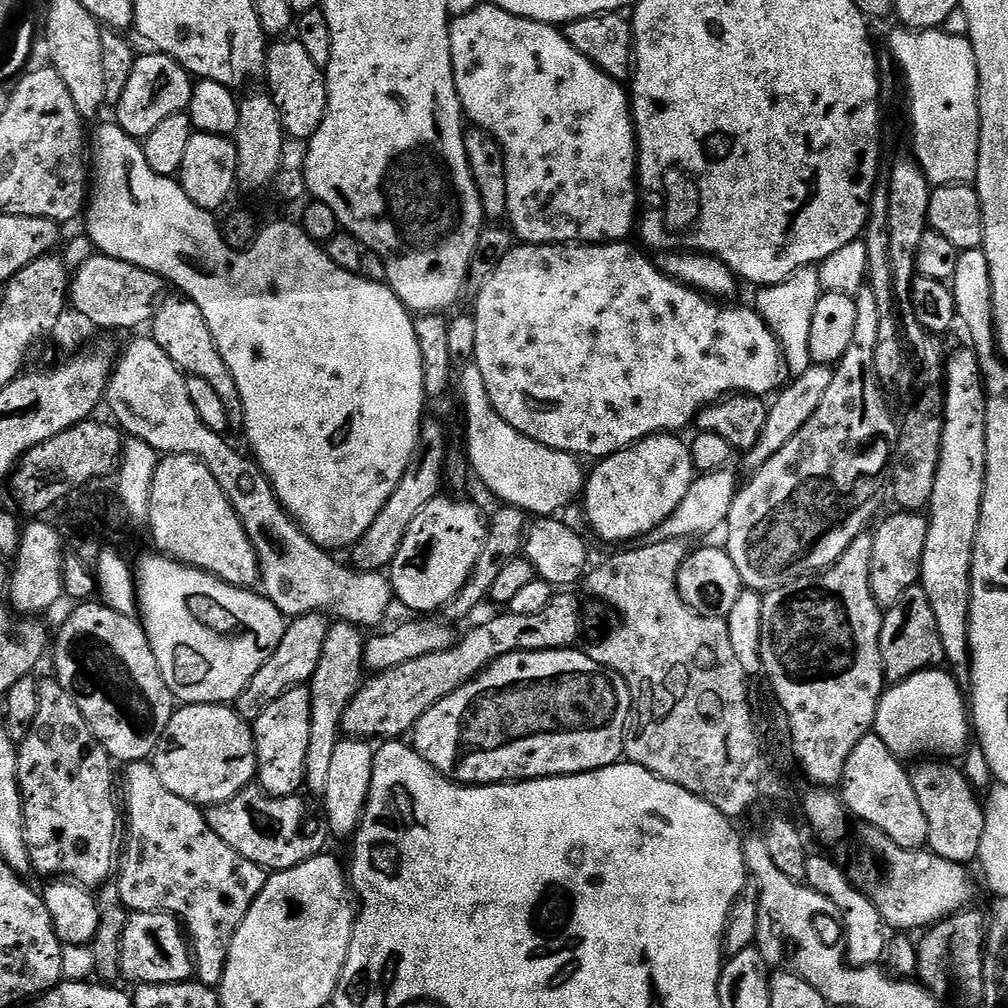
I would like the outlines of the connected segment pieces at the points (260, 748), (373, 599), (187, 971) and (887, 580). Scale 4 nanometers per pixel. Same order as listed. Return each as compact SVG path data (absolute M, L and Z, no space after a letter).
M307 687L281 694L252 724L256 739L256 780L272 796L294 796L305 787L306 750L310 748L310 696Z
M151 338L132 340L125 346L124 353L118 356L112 369L112 375L108 378L106 408L116 415L115 423L131 439L146 442L152 449L164 456L193 456L194 459L204 463L206 470L210 470L210 474L214 474L214 482L218 482L218 486L222 486L222 494L226 494L230 506L234 506L234 510L254 546L256 558L260 563L259 587L262 589L262 594L284 617L295 618L311 612L319 612L331 614L333 617L336 615L336 618L343 623L354 624L361 630L379 629L376 627L383 622L388 607L394 604L391 579L383 571L365 572L351 566L343 568L332 557L335 555L329 549L318 547L302 531L299 524L280 505L280 499L277 498L276 491L272 489L268 475L261 470L255 459L248 454L243 456L238 449L231 448L224 441L225 437L221 433L210 430L210 426L206 426L200 421L198 410L194 410L194 402L190 402L185 373L176 368L174 362L170 362L166 350L162 350L162 346L155 344Z
M132 912L125 922L121 935L120 975L124 980L133 980L133 985L142 984L183 984L194 976L194 957L190 941L181 921L168 912Z
M893 511L893 516L888 516L880 525L875 525L876 533L871 533L872 561L870 562L870 590L879 602L881 609L887 610L906 594L906 590L917 587L920 583L920 567L922 566L922 550L926 546L928 521L919 512Z

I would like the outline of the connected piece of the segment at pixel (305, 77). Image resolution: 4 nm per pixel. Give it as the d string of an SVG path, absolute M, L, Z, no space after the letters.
M280 38L269 47L263 79L268 80L267 91L276 104L285 137L292 139L293 136L301 142L311 140L312 135L322 126L322 118L330 103L325 73L318 66L314 66L306 49L295 38Z

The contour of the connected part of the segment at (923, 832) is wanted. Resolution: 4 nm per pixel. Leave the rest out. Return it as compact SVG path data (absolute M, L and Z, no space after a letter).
M870 734L854 746L854 751L850 758L846 758L846 770L842 781L842 799L845 808L853 817L856 816L870 828L882 830L890 842L902 846L902 850L924 850L928 847L928 831L926 830L926 814L922 814L922 806L918 803L918 794L914 794L914 786L908 777L909 769L903 768L901 757L896 756L888 747L882 738L875 734Z

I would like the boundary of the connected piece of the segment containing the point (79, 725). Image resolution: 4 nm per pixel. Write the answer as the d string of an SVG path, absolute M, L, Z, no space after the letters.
M41 679L39 686L38 714L34 714L30 730L18 744L18 782L24 799L24 829L32 872L41 872L47 878L75 880L89 890L96 890L110 880L122 848L122 812L116 809L117 793L112 793L114 764L60 681Z

